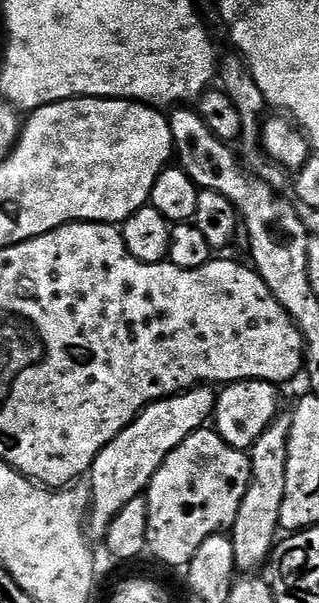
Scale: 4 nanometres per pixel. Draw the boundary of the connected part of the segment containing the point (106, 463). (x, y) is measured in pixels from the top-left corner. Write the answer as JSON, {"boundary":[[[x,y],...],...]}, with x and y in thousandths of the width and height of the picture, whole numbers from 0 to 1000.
{"boundary":[[[618,640],[592,643],[586,650],[564,650],[555,657],[527,657],[517,663],[483,667],[458,673],[439,683],[439,690],[420,693],[420,700],[408,700],[408,706],[395,706],[395,713],[382,713],[370,726],[357,726],[357,733],[329,740],[307,753],[307,760],[295,760],[282,784],[282,798],[288,796],[288,803],[282,801],[282,854],[270,864],[270,881],[292,897],[323,897],[329,886],[339,884],[345,866],[357,866],[370,846],[382,846],[395,833],[420,833],[420,826],[451,823],[461,818],[467,799],[483,793],[483,786],[495,786],[514,761],[549,743],[571,740],[571,733],[583,733],[596,720],[624,716],[668,695],[677,658],[680,652],[661,642]]]}

